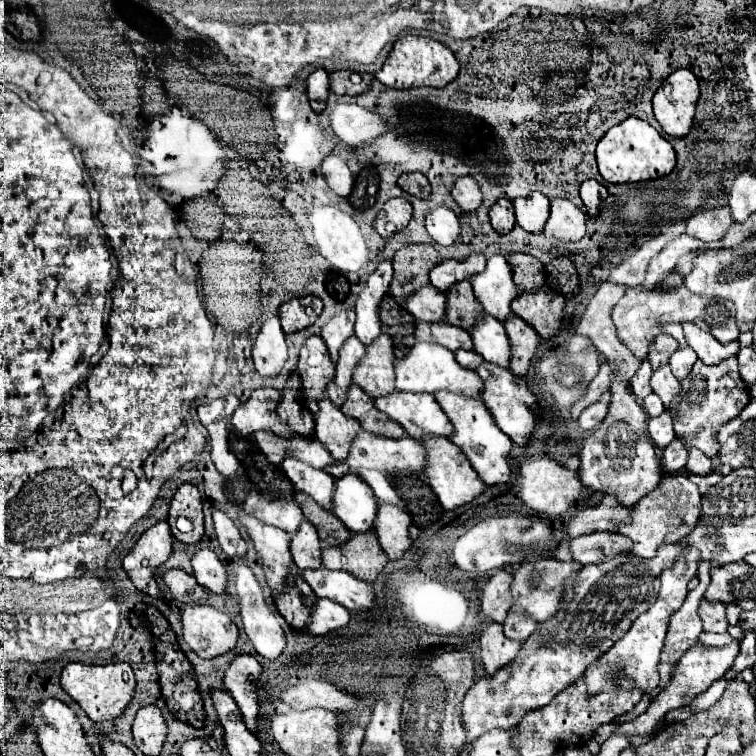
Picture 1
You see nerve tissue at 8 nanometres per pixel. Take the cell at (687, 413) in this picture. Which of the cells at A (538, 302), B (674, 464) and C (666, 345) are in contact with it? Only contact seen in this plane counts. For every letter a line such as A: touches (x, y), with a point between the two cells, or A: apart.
A: apart
B: touches (682, 442)
C: apart

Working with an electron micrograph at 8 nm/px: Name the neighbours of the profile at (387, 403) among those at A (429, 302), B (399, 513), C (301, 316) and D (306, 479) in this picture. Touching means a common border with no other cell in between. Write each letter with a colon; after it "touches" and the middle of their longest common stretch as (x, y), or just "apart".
A: apart
B: apart
C: apart
D: apart

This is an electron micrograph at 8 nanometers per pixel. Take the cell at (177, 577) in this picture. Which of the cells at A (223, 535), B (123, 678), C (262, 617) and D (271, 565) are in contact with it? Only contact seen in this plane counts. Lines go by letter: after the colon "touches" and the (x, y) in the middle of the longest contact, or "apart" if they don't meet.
A: apart
B: apart
C: apart
D: apart

